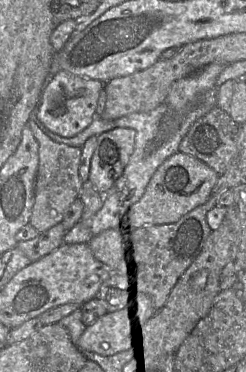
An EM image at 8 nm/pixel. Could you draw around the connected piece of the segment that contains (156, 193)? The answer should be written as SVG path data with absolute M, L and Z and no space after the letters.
M177 151L157 169L139 203L131 208L125 215L123 224L132 230L144 230L154 225L175 223L184 215L204 204L209 199L211 191L219 176L219 174L201 160Z

